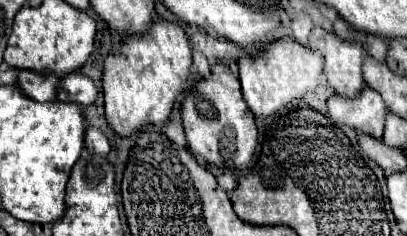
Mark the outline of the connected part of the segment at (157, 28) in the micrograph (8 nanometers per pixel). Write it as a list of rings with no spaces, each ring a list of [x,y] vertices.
[[[159,19],[153,23],[149,35],[123,39],[105,59],[103,69],[105,117],[111,129],[121,137],[129,137],[143,125],[169,121],[177,97],[193,83],[191,63],[191,43],[175,23]]]

